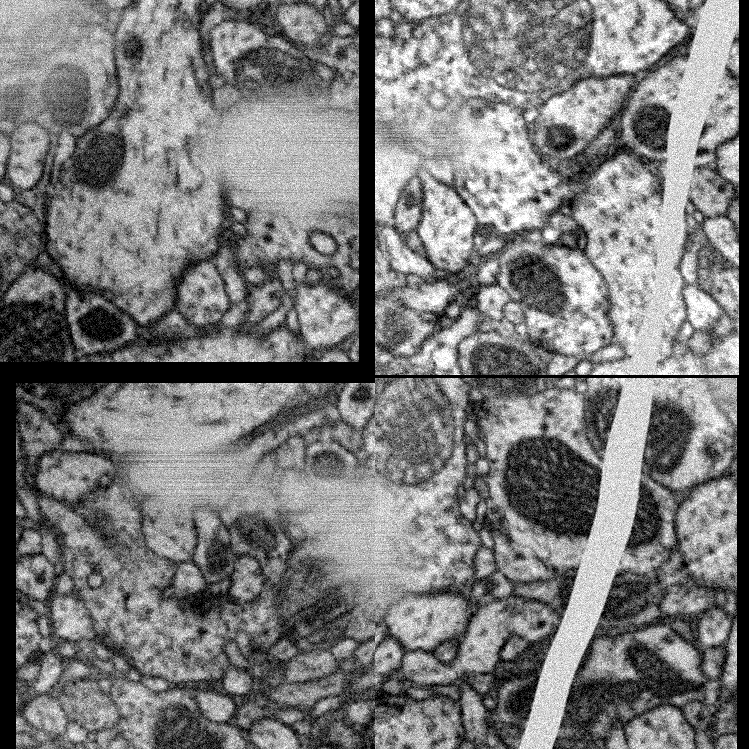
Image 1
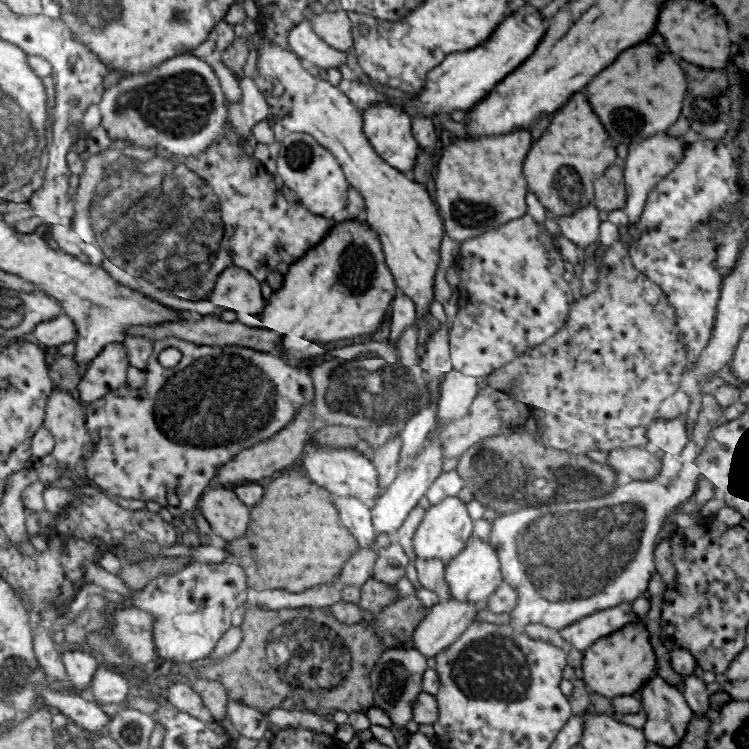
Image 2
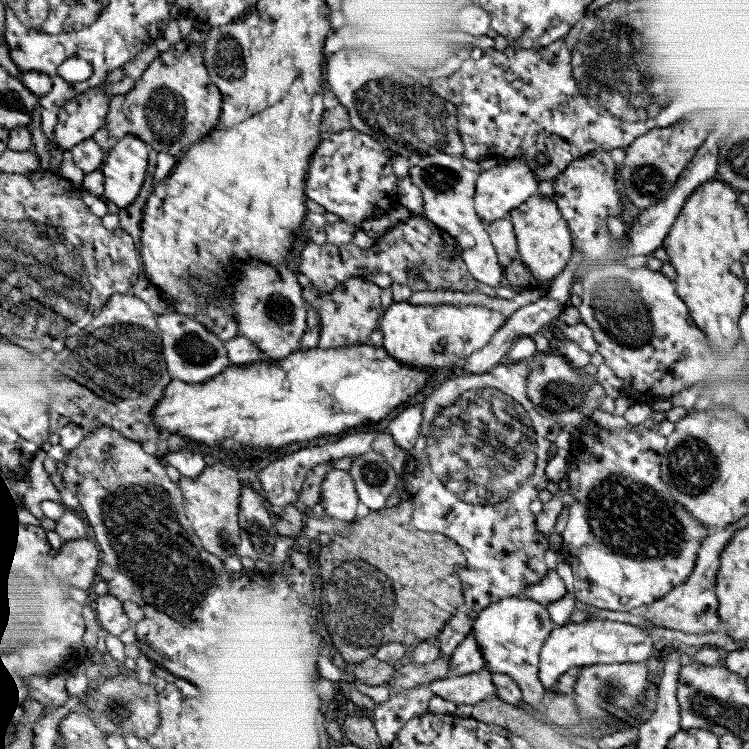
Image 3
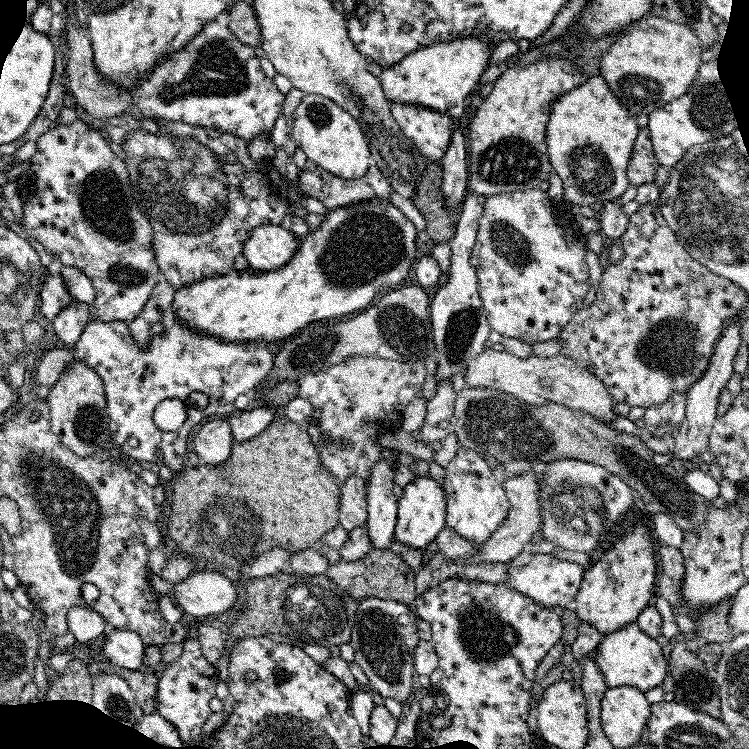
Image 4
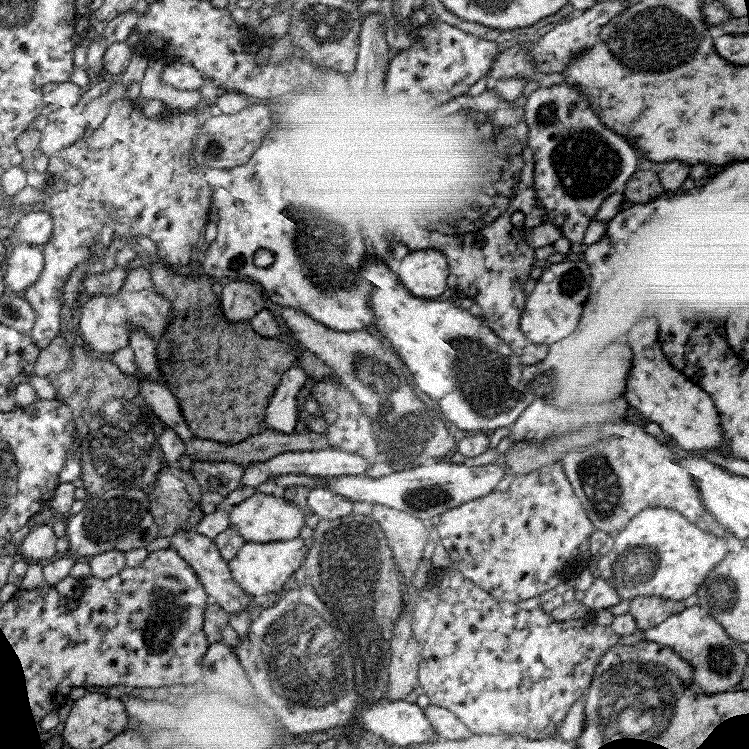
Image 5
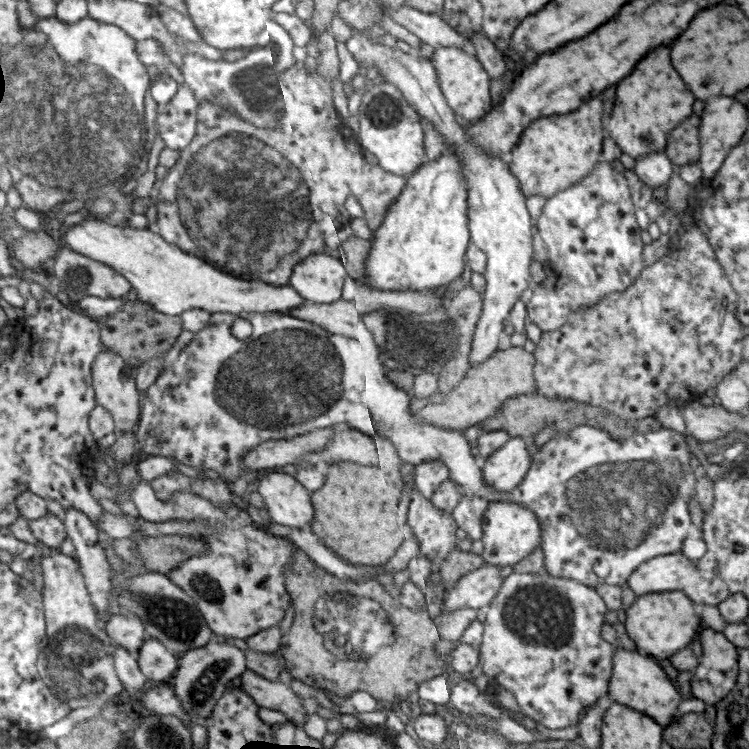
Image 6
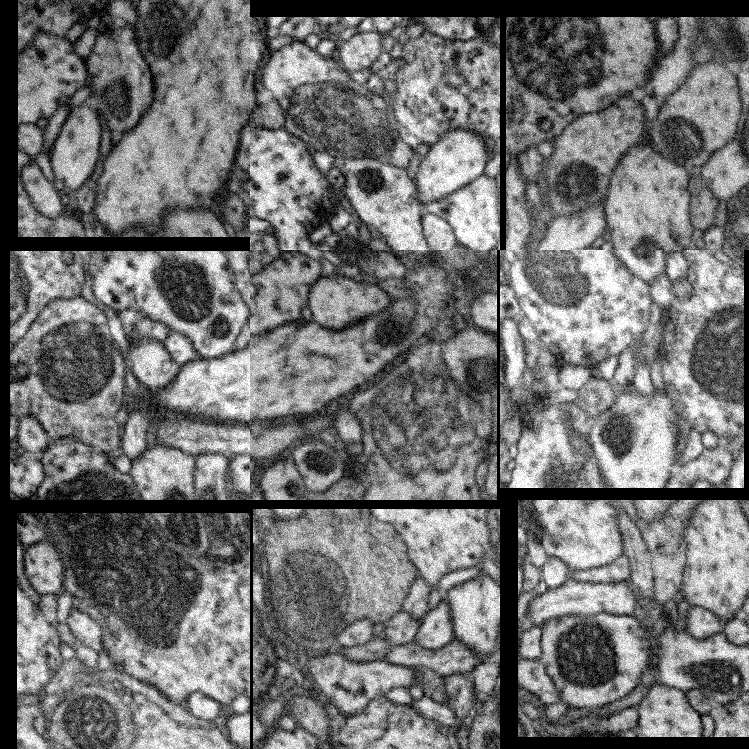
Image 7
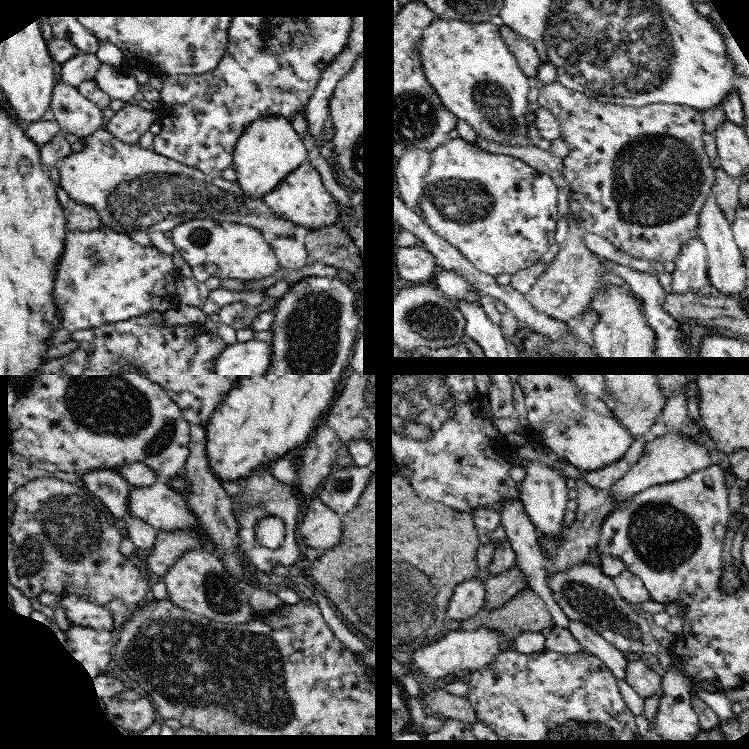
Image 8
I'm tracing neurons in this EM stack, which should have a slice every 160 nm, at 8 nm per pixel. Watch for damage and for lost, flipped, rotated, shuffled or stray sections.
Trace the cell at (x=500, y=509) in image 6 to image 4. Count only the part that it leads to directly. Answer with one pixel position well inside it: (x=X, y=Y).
(x=476, y=506)

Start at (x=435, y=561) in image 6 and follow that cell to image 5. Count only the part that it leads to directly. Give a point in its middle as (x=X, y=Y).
(x=280, y=414)

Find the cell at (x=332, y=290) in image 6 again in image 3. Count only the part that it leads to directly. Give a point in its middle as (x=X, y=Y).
(x=435, y=335)

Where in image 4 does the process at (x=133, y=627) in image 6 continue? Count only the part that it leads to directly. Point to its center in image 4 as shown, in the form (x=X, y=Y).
(x=84, y=625)

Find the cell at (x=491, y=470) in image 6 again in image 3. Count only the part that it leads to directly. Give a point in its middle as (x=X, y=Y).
(x=510, y=632)

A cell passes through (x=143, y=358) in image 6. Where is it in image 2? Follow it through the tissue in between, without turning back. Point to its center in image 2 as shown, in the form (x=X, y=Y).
(x=64, y=372)

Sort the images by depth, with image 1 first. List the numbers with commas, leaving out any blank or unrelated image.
1, 3, 7, 8, 4, 5, 2, 6

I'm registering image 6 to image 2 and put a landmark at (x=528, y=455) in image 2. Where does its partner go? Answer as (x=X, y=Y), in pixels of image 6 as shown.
(x=580, y=406)

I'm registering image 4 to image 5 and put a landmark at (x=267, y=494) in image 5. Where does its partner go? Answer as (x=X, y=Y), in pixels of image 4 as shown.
(x=401, y=483)

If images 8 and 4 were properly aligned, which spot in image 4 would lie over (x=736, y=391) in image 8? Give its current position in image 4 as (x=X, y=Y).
(x=631, y=559)

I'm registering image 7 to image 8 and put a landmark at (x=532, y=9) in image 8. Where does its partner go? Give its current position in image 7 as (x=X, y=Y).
(x=729, y=172)

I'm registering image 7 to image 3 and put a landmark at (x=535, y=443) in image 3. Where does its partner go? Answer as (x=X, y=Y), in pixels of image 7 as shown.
(x=477, y=420)

